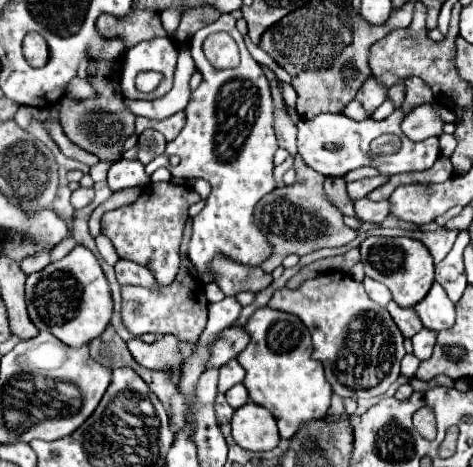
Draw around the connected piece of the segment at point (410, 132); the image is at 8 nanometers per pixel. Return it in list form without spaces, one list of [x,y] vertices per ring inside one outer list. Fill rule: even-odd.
[[[432,105],[416,107],[406,119],[402,121],[402,131],[406,137],[414,142],[424,141],[428,137],[438,137],[442,133],[444,123],[432,109]]]

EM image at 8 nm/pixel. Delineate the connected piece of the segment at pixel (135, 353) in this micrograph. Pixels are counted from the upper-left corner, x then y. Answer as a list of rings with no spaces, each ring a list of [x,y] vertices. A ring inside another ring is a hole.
[[[162,335],[156,343],[148,345],[142,339],[134,337],[128,341],[128,349],[132,357],[146,369],[166,371],[170,365],[178,365],[178,339],[174,335]]]

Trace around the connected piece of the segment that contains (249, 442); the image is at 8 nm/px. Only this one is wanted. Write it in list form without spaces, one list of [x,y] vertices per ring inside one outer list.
[[[252,401],[236,409],[232,417],[232,437],[248,451],[272,451],[280,441],[272,413]]]

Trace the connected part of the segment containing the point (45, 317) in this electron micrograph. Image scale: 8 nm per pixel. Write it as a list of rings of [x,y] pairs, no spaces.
[[[84,245],[74,247],[64,259],[50,263],[26,279],[26,305],[32,323],[50,331],[68,347],[82,347],[100,337],[112,317],[112,295],[98,259]]]

